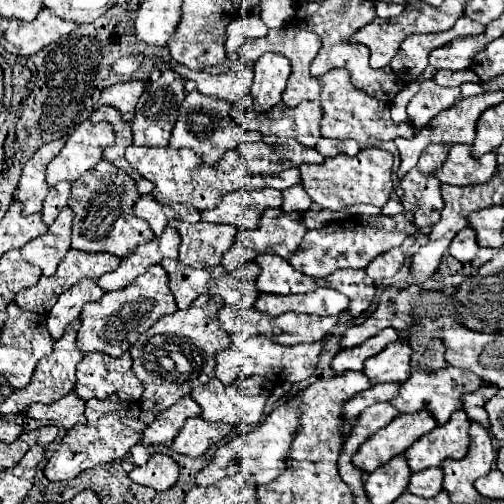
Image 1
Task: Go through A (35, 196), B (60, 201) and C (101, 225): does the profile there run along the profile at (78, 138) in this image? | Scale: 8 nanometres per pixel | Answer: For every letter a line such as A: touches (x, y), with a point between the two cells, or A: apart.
A: touches (50, 161)
B: touches (60, 181)
C: touches (87, 170)

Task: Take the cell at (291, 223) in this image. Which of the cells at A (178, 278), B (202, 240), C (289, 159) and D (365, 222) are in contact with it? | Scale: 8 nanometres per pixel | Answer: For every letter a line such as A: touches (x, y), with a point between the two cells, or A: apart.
A: touches (224, 267)
B: touches (230, 247)
C: apart
D: touches (299, 244)

